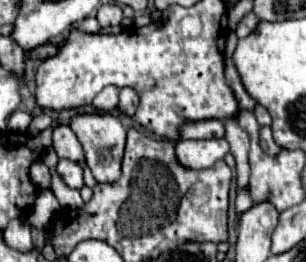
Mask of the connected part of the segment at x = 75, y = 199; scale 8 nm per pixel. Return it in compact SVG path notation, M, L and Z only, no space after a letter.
M52 169L52 193L56 195L56 199L60 201L62 207L70 207L70 209L80 209L84 205L80 191L78 189L70 189L64 181L60 181L60 177L56 175L56 169Z

